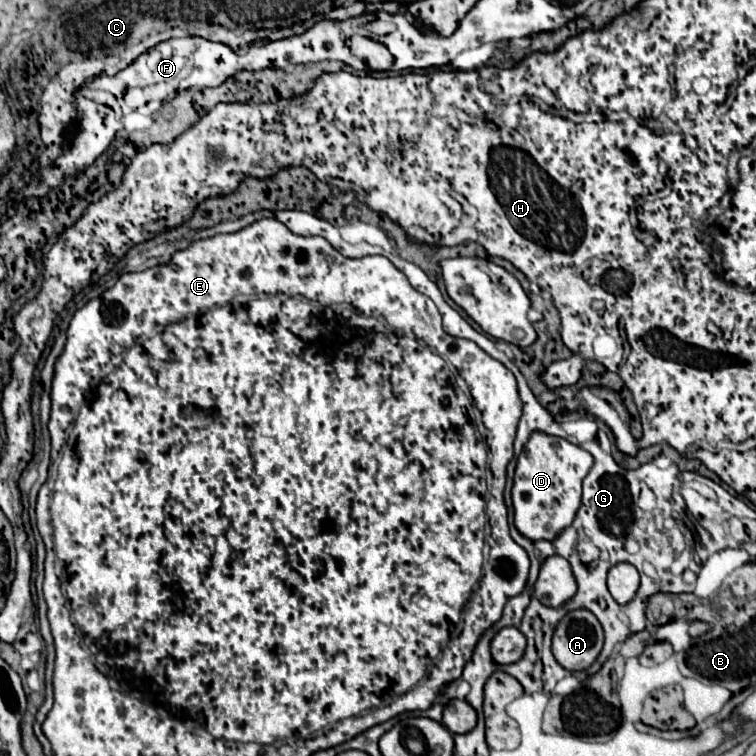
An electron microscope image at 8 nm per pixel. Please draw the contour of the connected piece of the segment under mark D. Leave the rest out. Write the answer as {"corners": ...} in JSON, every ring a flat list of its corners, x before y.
{"corners":[[531,434,519,456,513,484,515,526,529,540,553,542,577,516,581,506,581,484,593,466,591,454,583,448,547,434]]}

